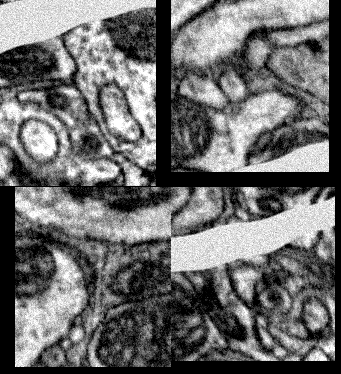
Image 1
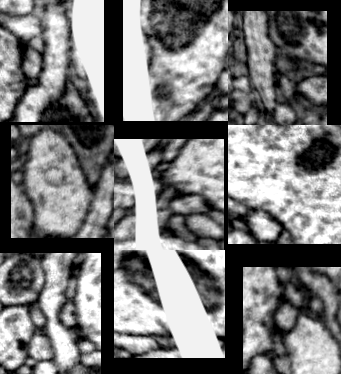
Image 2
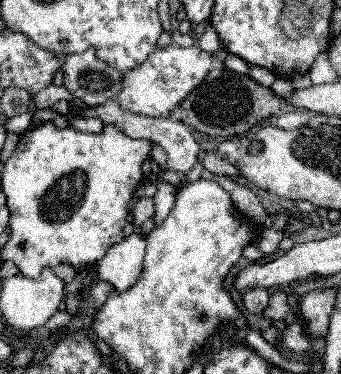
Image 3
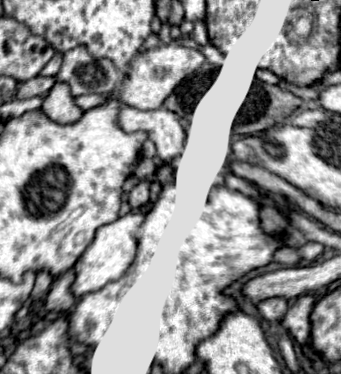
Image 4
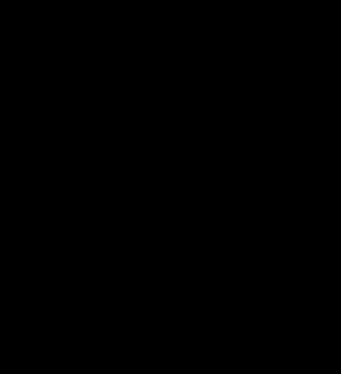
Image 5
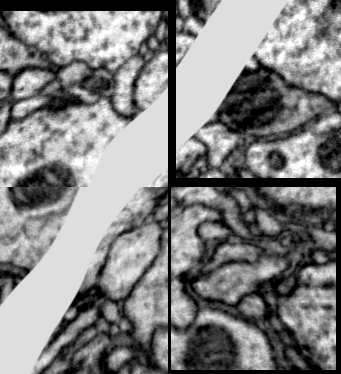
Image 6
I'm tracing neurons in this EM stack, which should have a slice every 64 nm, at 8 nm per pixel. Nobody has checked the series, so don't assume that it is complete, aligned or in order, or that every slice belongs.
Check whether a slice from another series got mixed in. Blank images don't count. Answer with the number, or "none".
1

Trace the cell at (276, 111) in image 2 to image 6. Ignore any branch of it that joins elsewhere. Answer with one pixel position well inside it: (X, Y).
(255, 308)

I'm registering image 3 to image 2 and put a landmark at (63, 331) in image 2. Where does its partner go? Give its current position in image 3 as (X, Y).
(29, 122)

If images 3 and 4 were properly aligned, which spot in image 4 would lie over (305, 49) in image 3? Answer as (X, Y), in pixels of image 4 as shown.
(310, 52)

